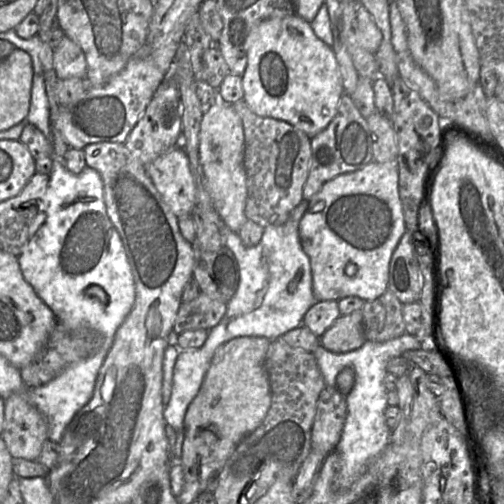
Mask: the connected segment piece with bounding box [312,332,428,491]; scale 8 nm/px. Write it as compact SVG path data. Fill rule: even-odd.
M405 332L403 335L385 341L365 343L352 351L334 353L322 345L318 345L312 352L324 378L326 387L336 387L338 374L346 367L355 371L355 383L352 390L346 394L347 416L341 438L334 451L339 456L337 471L333 479L333 489L346 490L367 470L369 464L380 455L390 442L391 430L386 424L385 410L388 407L387 389L384 377L388 373L387 363L391 358L402 356L403 353L428 346L421 343L415 335Z

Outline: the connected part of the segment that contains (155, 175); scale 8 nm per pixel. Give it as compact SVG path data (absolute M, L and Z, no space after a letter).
M180 145L148 164L146 172L177 217L192 213L197 206L197 190L188 155Z

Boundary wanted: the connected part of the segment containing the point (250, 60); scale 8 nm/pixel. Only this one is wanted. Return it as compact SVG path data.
M296 13L284 18L264 20L248 35L245 49L247 66L241 76L243 101L253 113L288 122L310 138L329 125L345 92L333 48L315 35L309 22Z

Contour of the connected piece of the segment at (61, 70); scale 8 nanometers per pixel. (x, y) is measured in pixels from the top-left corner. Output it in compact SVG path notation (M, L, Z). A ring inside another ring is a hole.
M64 36L54 49L54 70L57 79L85 78L87 63L82 49Z

